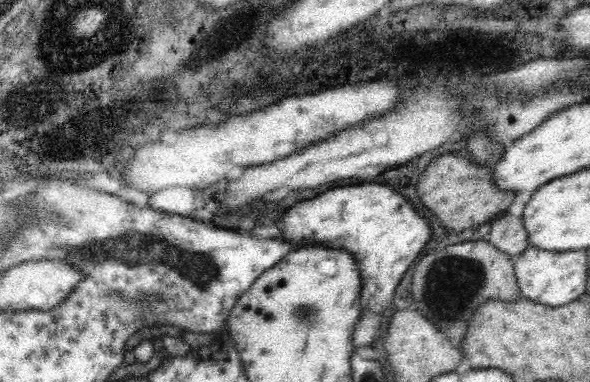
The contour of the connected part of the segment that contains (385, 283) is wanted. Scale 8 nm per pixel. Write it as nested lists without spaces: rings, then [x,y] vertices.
[[[379,183],[331,189],[323,195],[303,200],[303,203],[296,203],[279,221],[288,243],[300,244],[301,247],[322,245],[329,249],[343,249],[356,260],[362,282],[362,309],[352,333],[355,351],[373,343],[383,313],[395,302],[405,272],[417,261],[421,249],[431,239],[429,225],[429,221],[403,194]]]

